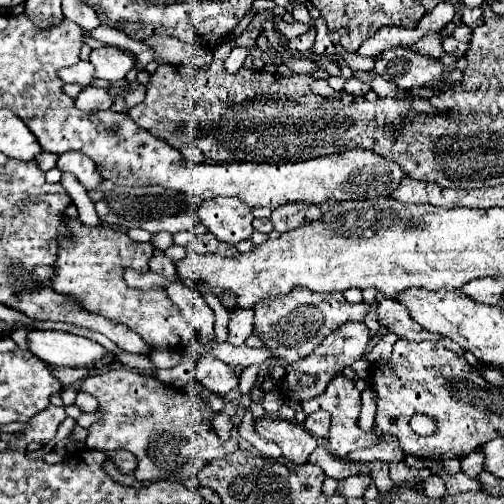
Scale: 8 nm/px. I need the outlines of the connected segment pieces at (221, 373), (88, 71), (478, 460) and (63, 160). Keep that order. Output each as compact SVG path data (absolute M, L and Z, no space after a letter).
M200 358L196 378L204 388L222 396L238 386L238 376L234 374L234 370L230 366L224 366L216 358Z
M78 62L66 70L60 70L58 74L64 82L76 82L80 86L90 86L94 82L94 66L90 62Z
M478 448L474 454L468 454L462 460L462 472L470 478L476 478L484 470L484 450Z
M64 152L64 154L60 154L56 166L58 166L60 172L74 174L88 190L96 188L102 182L102 178L94 170L94 162L90 158L86 158L86 154L82 154L82 152Z

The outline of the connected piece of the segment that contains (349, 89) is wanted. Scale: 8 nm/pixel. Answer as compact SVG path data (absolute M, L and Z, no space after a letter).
M350 78L350 80L344 82L344 92L350 94L350 96L354 96L354 98L364 98L364 94L368 90L370 90L370 86L364 84L364 82L360 82L358 78Z

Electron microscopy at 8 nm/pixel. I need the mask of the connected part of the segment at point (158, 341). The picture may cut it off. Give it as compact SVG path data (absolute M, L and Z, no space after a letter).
M64 216L64 226L68 228L70 234L58 238L58 258L54 262L54 278L52 278L54 292L74 298L76 302L82 304L84 310L88 310L92 314L100 314L108 320L126 324L134 332L142 334L142 338L146 338L146 342L150 342L152 346L174 350L178 346L188 348L192 344L194 330L184 322L182 310L178 310L168 300L168 294L164 290L132 290L126 286L126 282L122 282L122 270L126 266L134 266L136 270L148 268L148 260L152 258L152 252L154 252L154 246L150 246L150 242L138 244L138 242L130 240L126 232L114 232L104 226L84 226L80 222L80 218L70 218L70 216Z

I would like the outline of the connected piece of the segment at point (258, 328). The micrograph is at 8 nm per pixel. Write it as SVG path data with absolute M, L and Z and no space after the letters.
M292 290L286 298L274 298L274 300L262 300L254 308L254 334L258 334L268 350L280 350L280 364L288 366L304 356L308 356L320 342L334 330L336 326L348 322L348 320L364 320L364 316L370 312L370 308L360 304L350 304L342 294L310 294L310 290Z

